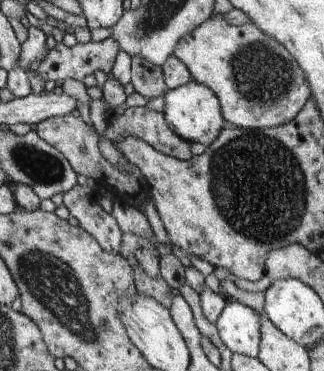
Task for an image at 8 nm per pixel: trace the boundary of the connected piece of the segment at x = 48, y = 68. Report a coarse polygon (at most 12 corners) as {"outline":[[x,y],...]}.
{"outline":[[58,42],[36,75],[81,82],[98,69],[110,75],[120,49],[101,42]]}

